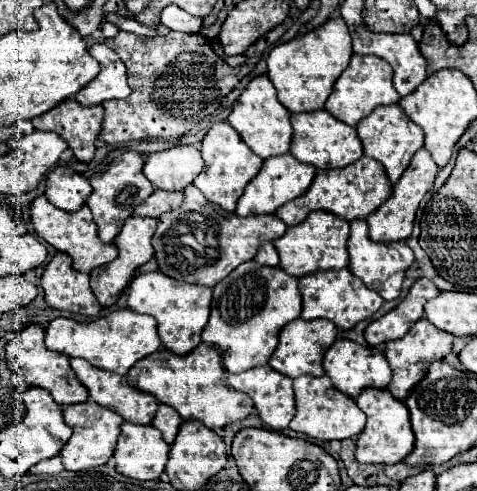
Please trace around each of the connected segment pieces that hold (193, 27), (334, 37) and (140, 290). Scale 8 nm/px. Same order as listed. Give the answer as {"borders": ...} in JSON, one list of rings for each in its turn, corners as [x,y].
{"borders":[[[[167,6],[161,14],[161,22],[169,30],[177,30],[177,32],[199,32],[203,26],[203,18],[193,18],[191,14],[187,14],[177,6]]],[[[329,18],[319,28],[307,32],[301,38],[293,38],[285,44],[275,46],[267,58],[267,76],[277,88],[279,102],[289,112],[311,112],[325,106],[335,80],[349,66],[353,56],[349,28],[343,18]]],[[[157,270],[139,274],[131,280],[127,290],[127,306],[139,314],[151,314],[157,320],[163,346],[179,356],[185,356],[201,342],[201,332],[209,320],[211,290],[207,286],[191,286],[187,282],[167,278]]]]}

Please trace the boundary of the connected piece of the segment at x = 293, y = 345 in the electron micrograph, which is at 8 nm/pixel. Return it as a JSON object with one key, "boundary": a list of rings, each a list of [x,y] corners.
{"boundary":[[[297,318],[291,324],[287,324],[279,336],[279,346],[273,352],[269,366],[277,372],[281,372],[283,376],[289,378],[299,378],[303,374],[309,376],[323,376],[323,354],[329,350],[329,346],[335,342],[337,338],[337,326],[329,320],[303,320]]]}

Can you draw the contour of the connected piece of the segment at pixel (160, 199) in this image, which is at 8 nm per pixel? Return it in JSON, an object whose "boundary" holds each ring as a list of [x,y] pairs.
{"boundary":[[[155,190],[147,200],[143,200],[137,208],[137,216],[151,216],[159,218],[165,212],[177,210],[183,202],[183,192],[167,192],[167,190]]]}

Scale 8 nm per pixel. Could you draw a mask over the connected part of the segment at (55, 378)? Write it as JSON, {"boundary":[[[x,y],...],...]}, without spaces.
{"boundary":[[[29,324],[25,326],[17,338],[13,342],[9,342],[5,346],[5,360],[7,360],[7,366],[21,374],[25,378],[25,382],[29,386],[37,386],[37,388],[45,388],[53,400],[59,404],[59,406],[69,406],[69,404],[79,404],[83,400],[89,398],[87,394],[87,388],[75,378],[75,372],[71,370],[69,366],[69,358],[65,354],[59,354],[59,352],[49,352],[43,344],[43,328],[37,326],[37,324]]]}

